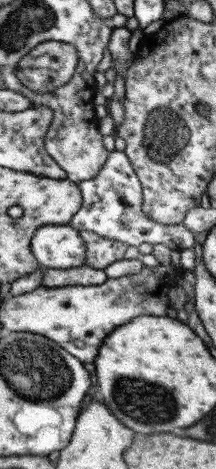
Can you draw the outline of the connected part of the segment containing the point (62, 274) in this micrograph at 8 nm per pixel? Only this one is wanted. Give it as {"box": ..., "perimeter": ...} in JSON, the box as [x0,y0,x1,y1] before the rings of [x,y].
{"box":[42,264,106,287],"perimeter":[[[86,264],[67,269],[43,269],[42,287],[79,287],[102,284],[106,279],[105,269],[95,269]]]}

